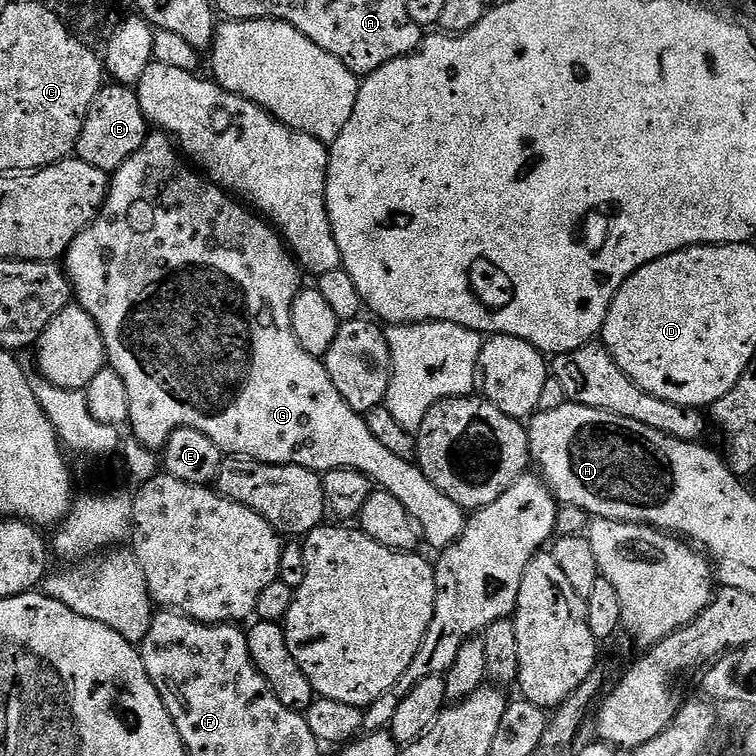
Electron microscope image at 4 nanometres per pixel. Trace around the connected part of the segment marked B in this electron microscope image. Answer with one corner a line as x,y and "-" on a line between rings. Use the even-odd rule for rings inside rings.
108,82
100,89
86,114
75,155
82,162
111,174
117,172
143,146
149,134
150,125
142,114
142,106
138,106
135,91
123,84

